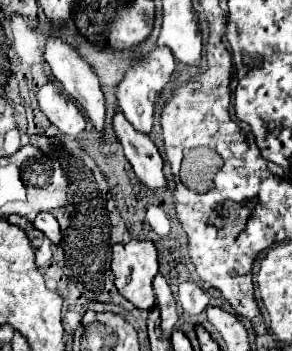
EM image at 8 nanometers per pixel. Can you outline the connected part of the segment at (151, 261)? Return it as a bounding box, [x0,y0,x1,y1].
[110,241,158,311]

